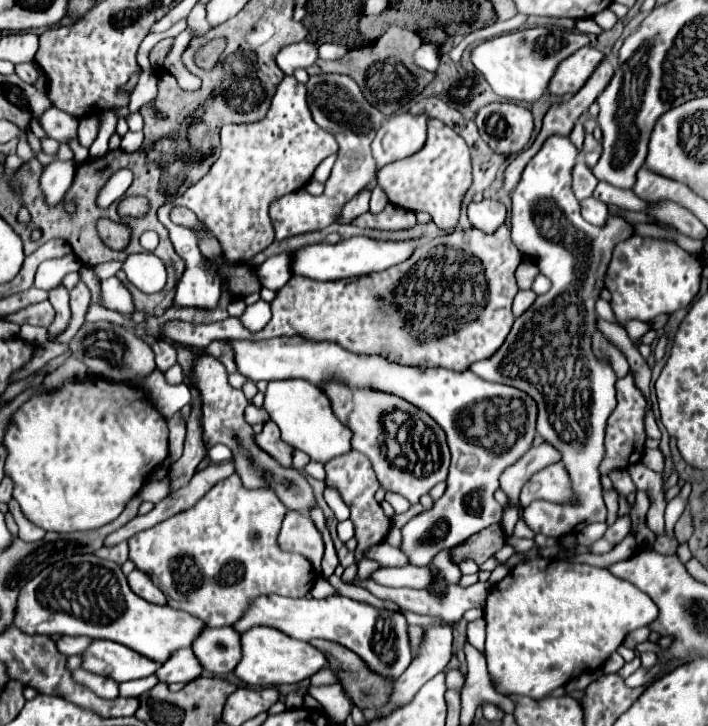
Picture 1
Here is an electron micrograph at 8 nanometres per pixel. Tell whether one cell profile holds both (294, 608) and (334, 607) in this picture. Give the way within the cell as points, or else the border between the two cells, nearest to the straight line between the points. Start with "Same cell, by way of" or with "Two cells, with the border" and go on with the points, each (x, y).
Same cell, by way of (314, 615)

